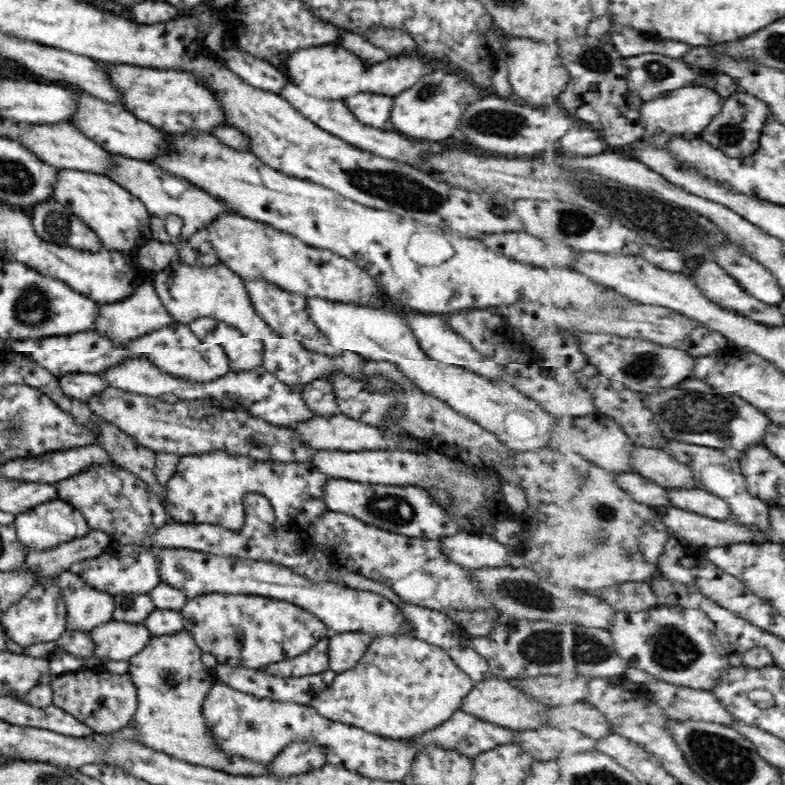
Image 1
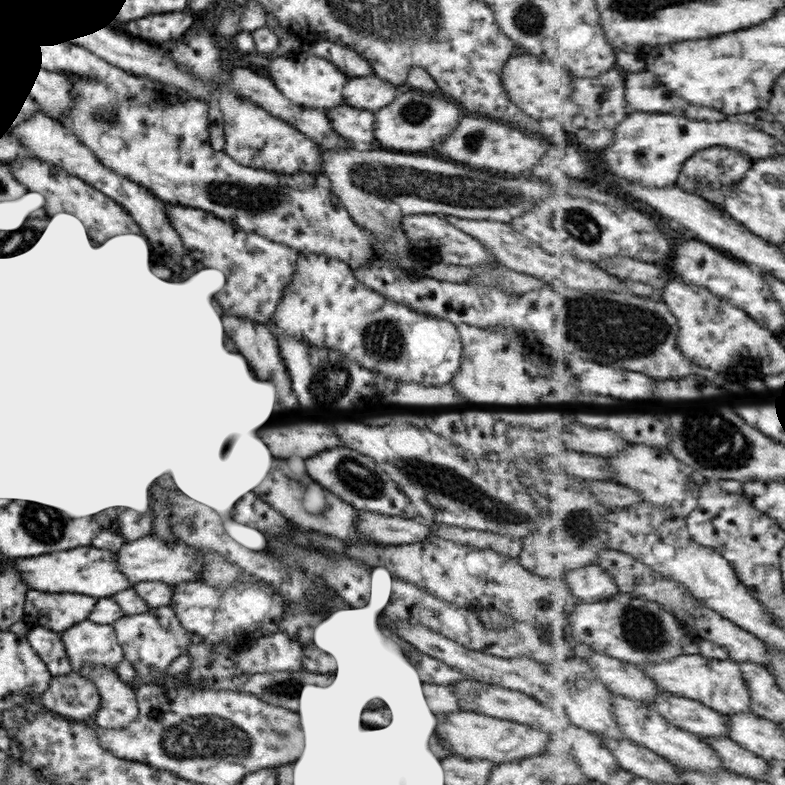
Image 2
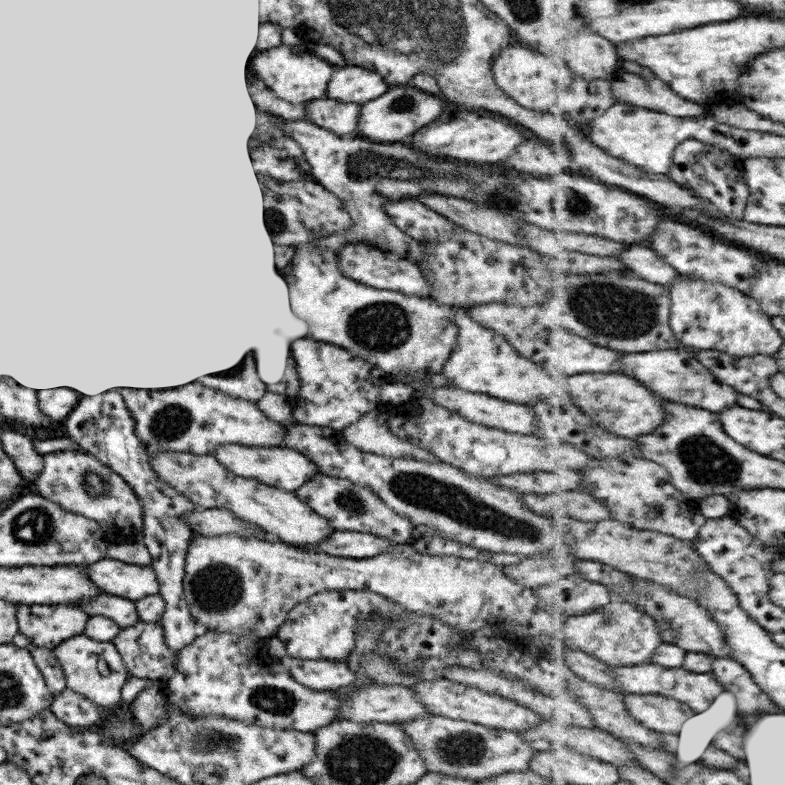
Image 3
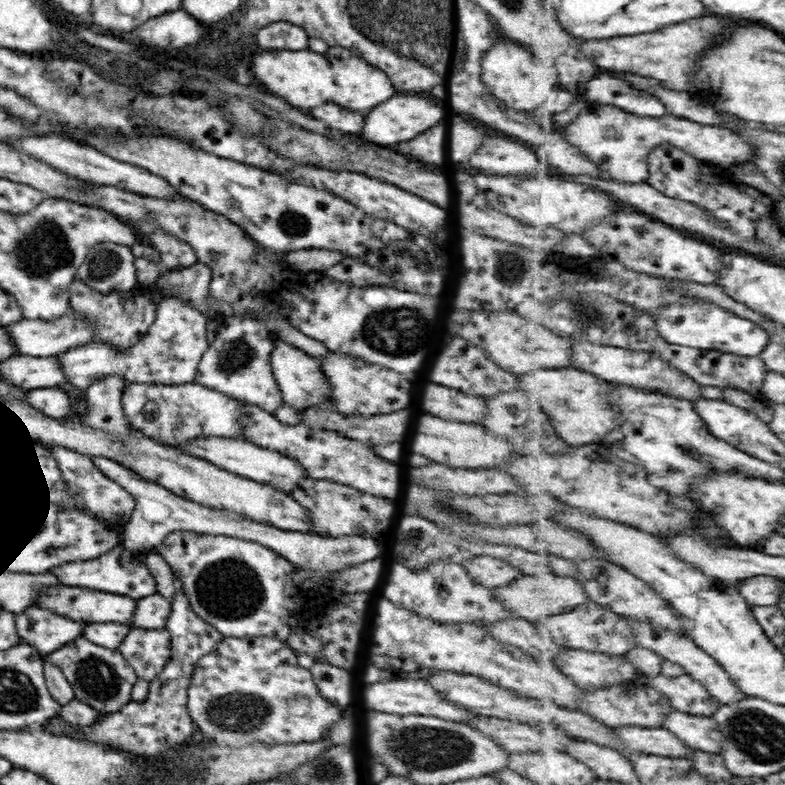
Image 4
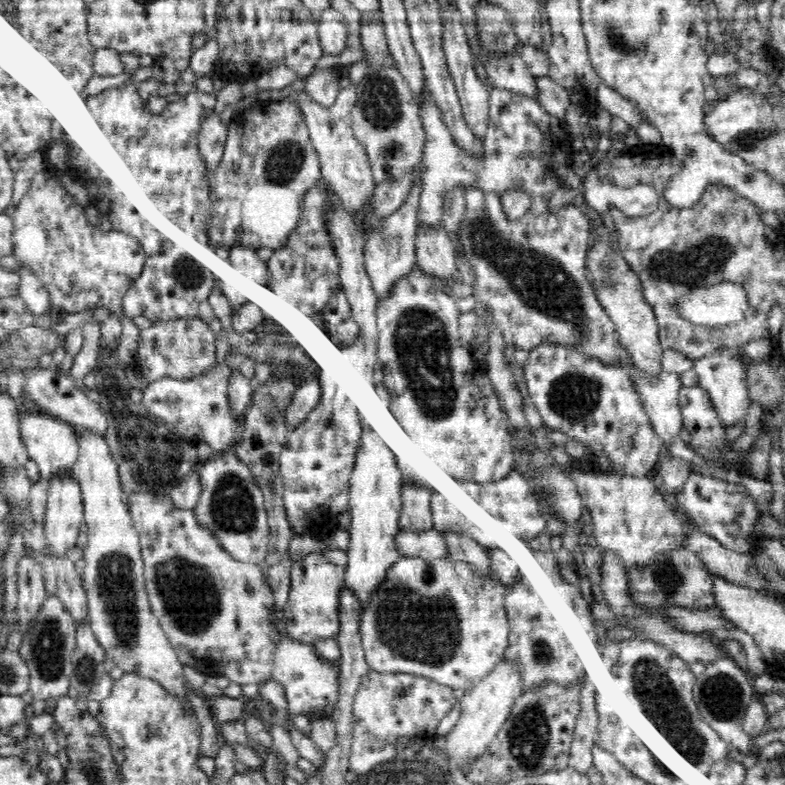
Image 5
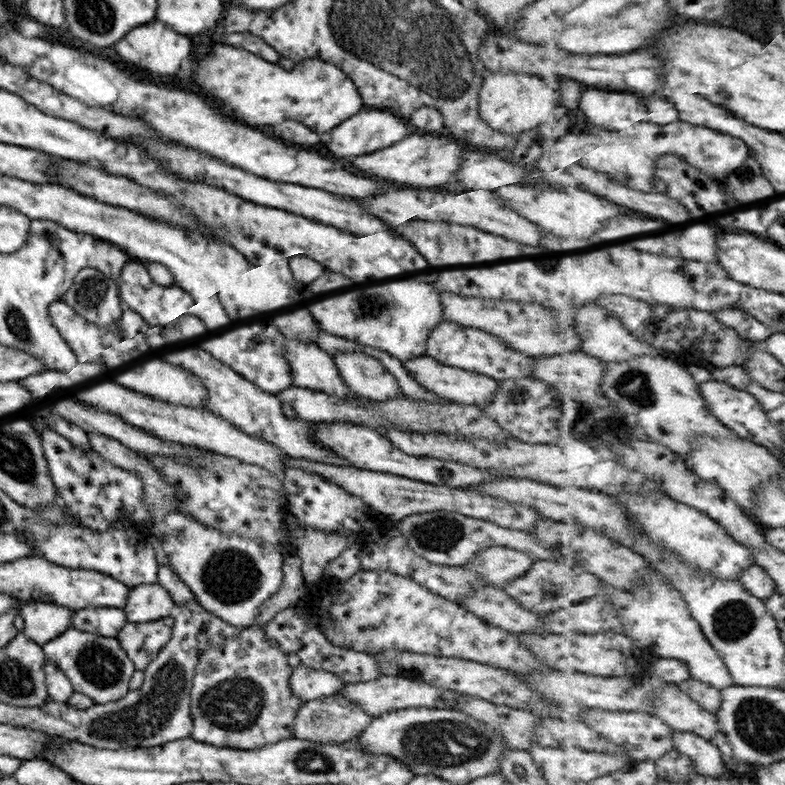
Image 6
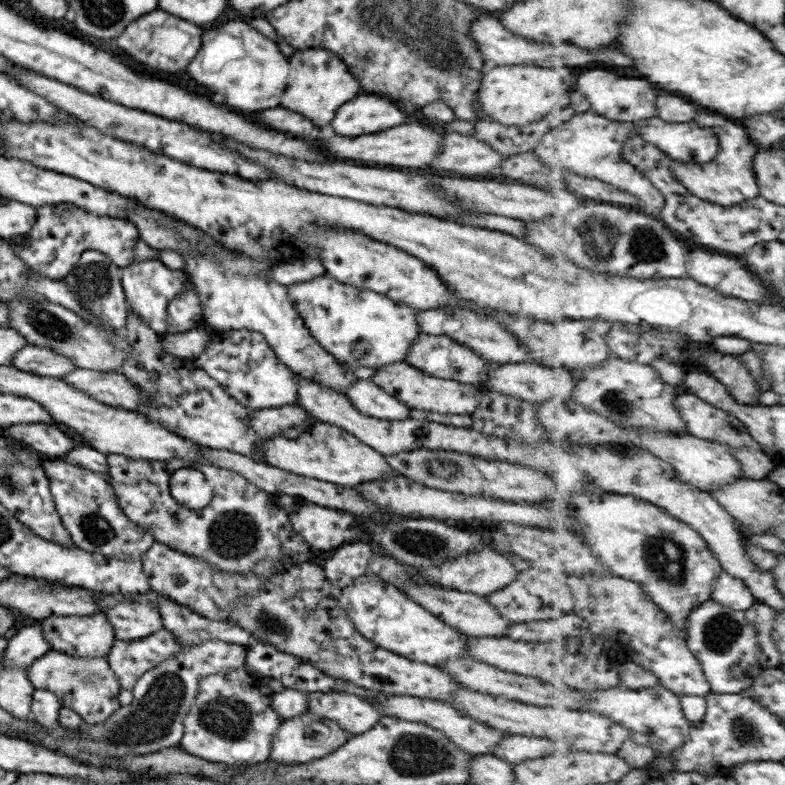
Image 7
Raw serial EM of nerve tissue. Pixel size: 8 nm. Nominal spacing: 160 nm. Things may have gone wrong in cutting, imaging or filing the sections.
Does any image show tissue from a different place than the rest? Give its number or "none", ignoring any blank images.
5

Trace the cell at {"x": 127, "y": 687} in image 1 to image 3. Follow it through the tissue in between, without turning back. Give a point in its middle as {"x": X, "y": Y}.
{"x": 69, "y": 708}

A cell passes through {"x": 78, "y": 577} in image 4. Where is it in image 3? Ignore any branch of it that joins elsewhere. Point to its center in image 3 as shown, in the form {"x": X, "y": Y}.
{"x": 132, "y": 581}

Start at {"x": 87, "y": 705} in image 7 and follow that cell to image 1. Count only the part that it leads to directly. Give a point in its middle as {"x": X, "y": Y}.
{"x": 118, "y": 642}

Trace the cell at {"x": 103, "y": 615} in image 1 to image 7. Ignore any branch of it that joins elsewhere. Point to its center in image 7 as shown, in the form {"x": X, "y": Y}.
{"x": 26, "y": 646}

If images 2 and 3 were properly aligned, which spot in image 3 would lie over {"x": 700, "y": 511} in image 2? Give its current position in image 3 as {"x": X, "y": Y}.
{"x": 701, "y": 528}

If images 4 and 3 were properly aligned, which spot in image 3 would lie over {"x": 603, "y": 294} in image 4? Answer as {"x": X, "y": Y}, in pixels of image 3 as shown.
{"x": 623, "y": 296}

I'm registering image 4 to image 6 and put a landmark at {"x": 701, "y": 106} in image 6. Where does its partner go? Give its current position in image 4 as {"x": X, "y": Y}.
{"x": 675, "y": 101}

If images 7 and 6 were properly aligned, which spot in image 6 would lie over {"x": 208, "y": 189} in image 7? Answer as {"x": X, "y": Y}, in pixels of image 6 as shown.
{"x": 201, "y": 207}

